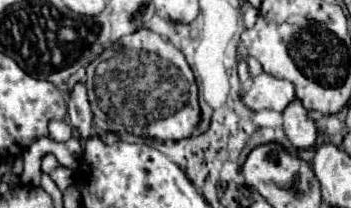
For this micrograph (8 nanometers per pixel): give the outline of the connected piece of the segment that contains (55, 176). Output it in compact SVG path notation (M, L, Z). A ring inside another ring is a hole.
M57 167L55 171L51 171L51 179L57 183L61 191L65 191L73 183L73 171L67 167Z

